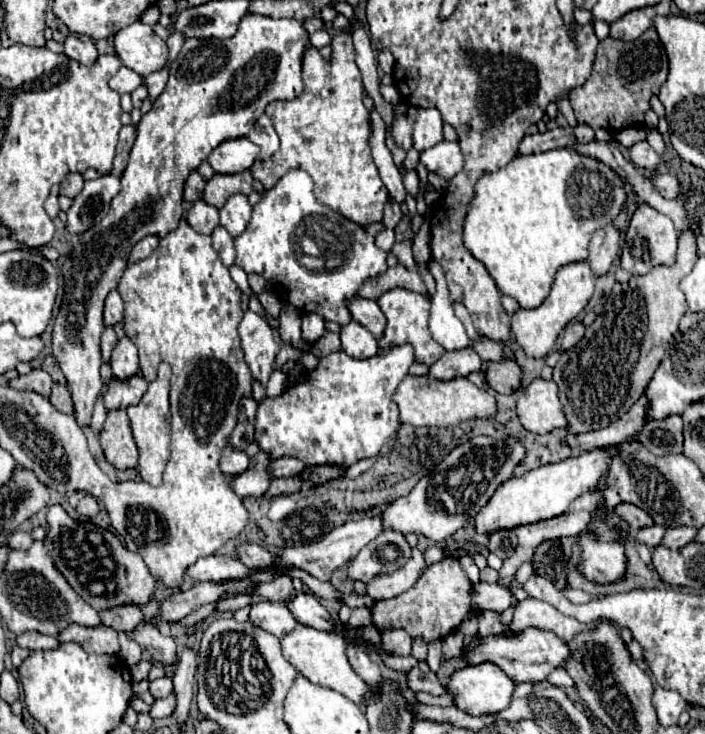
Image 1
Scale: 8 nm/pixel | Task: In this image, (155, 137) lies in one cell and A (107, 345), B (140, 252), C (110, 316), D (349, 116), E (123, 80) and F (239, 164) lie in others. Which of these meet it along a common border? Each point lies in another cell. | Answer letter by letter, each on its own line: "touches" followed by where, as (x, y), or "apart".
A: touches (99, 345)
B: touches (138, 241)
C: touches (103, 307)
D: touches (302, 83)
E: apart
F: touches (222, 142)

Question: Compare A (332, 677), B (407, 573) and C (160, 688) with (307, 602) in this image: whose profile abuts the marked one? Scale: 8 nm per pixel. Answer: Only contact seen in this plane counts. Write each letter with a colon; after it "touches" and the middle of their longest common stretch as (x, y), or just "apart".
A: touches (315, 627)
B: apart
C: apart

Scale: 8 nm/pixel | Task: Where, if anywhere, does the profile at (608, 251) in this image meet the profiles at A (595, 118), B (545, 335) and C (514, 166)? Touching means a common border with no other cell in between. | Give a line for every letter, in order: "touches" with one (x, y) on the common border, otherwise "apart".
A: apart
B: touches (591, 269)
C: touches (592, 236)

